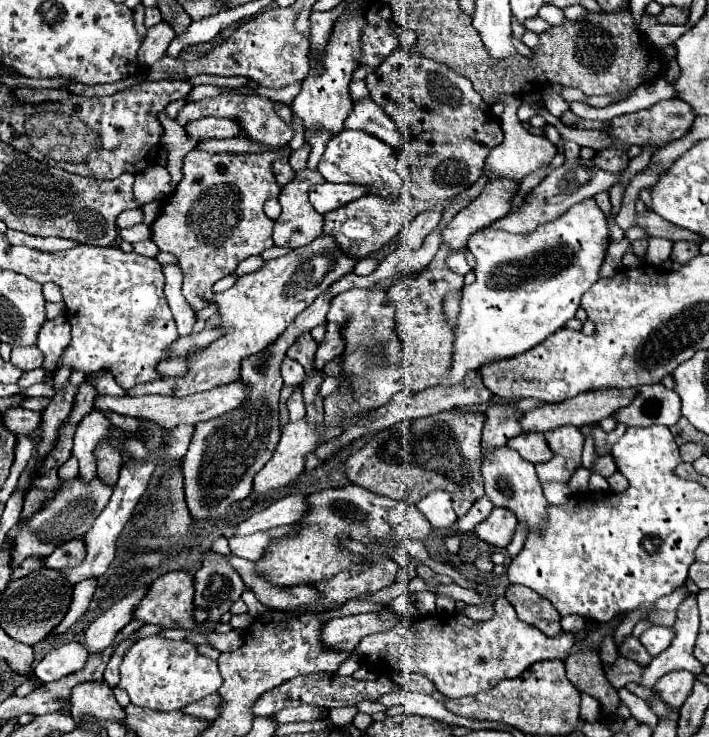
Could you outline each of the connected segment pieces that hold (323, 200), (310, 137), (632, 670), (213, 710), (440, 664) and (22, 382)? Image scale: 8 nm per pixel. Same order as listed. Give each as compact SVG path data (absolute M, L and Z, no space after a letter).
M319 183L309 189L309 203L313 209L321 215L335 211L341 205L347 205L359 197L365 197L371 193L369 185L359 183Z
M305 131L305 139L307 139L307 143L311 145L311 155L309 155L307 167L309 167L309 169L317 169L317 163L319 163L319 159L321 159L323 149L325 149L327 141L331 139L331 135L327 135L327 133L311 133L311 131Z
M617 657L617 661L613 661L613 663L603 663L603 669L605 669L605 675L607 675L609 683L615 689L621 689L631 681L639 683L641 671L643 671L641 665L637 665L635 661L627 659L627 657Z
M213 693L211 697L203 697L201 701L195 701L191 705L187 705L183 711L189 713L189 715L195 715L195 717L203 717L203 719L209 719L213 721L215 717L219 717L219 707L221 707L221 697L219 693Z
M497 597L493 607L493 619L483 623L473 621L461 613L425 617L411 625L399 623L389 631L365 637L353 653L364 656L370 669L388 674L386 676L394 682L393 673L419 673L427 677L437 687L437 691L443 695L447 693L445 697L475 695L479 691L491 689L501 679L519 677L537 661L565 659L565 653L573 645L571 633L563 631L553 639L543 635L537 627L523 623L505 597Z
M33 369L33 371L23 373L21 379L17 381L17 385L19 385L21 389L27 389L27 387L31 387L31 385L35 385L35 383L41 383L41 381L51 379L52 376L53 373L51 373L51 371L45 371L45 369Z

